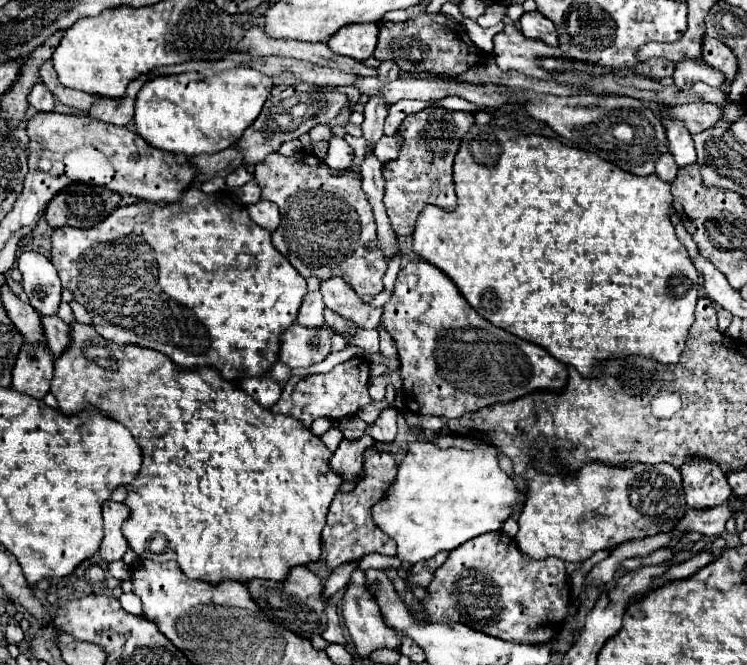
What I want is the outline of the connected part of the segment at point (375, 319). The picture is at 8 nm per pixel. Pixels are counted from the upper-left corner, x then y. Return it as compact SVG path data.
M342 278L320 280L320 292L324 296L326 308L330 308L346 320L352 320L356 326L376 328L380 324L382 308L364 304L360 296Z

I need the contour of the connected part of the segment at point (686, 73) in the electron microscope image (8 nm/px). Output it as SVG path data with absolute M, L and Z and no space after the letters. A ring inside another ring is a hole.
M678 62L674 70L674 82L678 90L690 90L694 82L706 82L709 86L719 88L724 82L724 74L708 66L706 62Z

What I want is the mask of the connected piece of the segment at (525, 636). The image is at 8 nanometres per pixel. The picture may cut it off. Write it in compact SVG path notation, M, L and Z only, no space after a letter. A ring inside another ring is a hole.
M504 532L482 534L480 538L472 538L472 542L452 550L448 560L434 572L426 592L428 596L422 600L422 608L428 622L464 622L466 626L472 626L474 630L480 630L488 636L516 644L546 644L554 640L564 624L562 620L568 616L572 598L570 578L562 560L532 560L522 554L516 542Z

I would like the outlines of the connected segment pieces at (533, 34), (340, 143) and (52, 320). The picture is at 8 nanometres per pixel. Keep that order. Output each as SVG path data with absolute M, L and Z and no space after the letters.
M526 12L520 18L520 30L526 38L532 40L542 40L548 46L558 46L558 34L556 34L556 26L542 16L540 12Z
M332 138L330 140L330 148L328 148L328 154L326 154L326 164L330 168L338 168L338 170L344 170L352 164L352 158L354 158L354 152L352 148L346 144L344 138Z
M44 316L42 324L44 324L44 336L48 342L48 348L58 358L68 348L70 326L66 326L58 316L50 316L50 318Z

